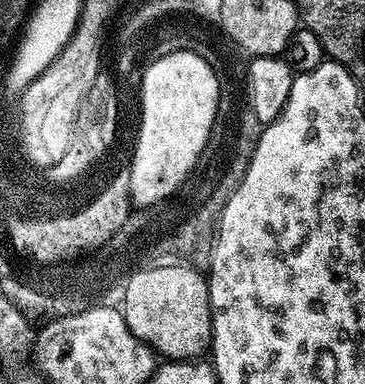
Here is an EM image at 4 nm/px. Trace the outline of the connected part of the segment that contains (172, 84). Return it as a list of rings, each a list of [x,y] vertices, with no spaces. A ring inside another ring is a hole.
[[[176,54],[173,58],[161,61],[161,63],[155,64],[153,69],[147,75],[146,83],[146,109],[144,113],[146,114],[146,128],[140,130],[140,140],[136,143],[136,151],[138,152],[138,165],[131,166],[129,168],[131,172],[131,201],[139,209],[145,210],[148,208],[153,208],[155,204],[160,204],[169,201],[170,198],[175,195],[183,187],[185,179],[187,177],[187,167],[188,162],[193,162],[194,155],[196,154],[196,146],[200,146],[201,139],[203,138],[204,127],[208,126],[211,120],[212,108],[218,103],[218,80],[216,74],[213,72],[212,66],[205,61],[204,57],[196,55],[184,55]]]

